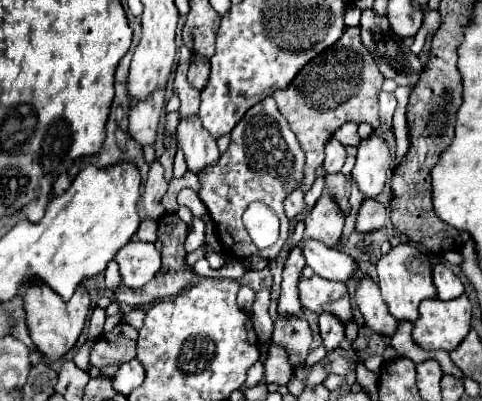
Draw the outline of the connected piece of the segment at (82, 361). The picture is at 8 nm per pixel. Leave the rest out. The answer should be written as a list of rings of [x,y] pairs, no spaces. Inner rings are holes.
[[[94,339],[94,341],[89,341],[88,343],[85,343],[77,352],[75,355],[73,361],[74,363],[82,370],[88,372],[90,368],[90,363],[89,363],[89,354],[90,351],[96,343],[98,339]]]

